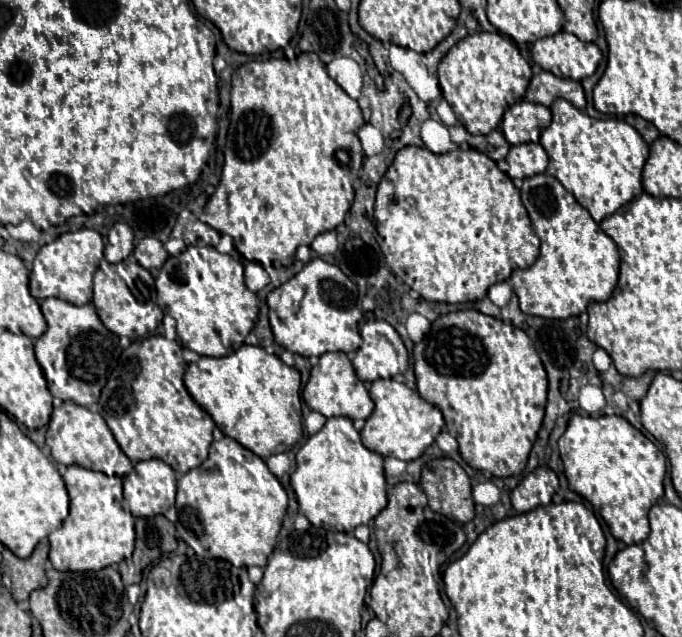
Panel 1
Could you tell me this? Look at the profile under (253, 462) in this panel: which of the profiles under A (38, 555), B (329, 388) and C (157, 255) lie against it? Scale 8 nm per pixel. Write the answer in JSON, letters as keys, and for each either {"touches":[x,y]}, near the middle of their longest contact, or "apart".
{"A":"apart","B":"apart","C":"apart"}

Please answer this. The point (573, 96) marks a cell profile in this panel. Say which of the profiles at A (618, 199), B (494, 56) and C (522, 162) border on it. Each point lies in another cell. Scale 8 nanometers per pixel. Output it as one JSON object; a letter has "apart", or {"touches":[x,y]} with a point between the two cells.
{"A":{"touches":[567,101]},"B":{"touches":[527,87]},"C":"apart"}

